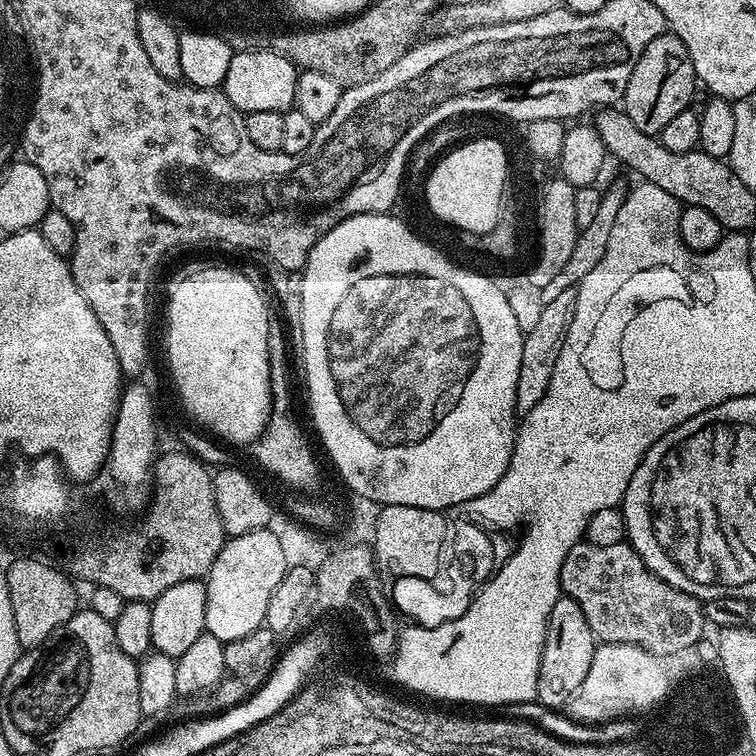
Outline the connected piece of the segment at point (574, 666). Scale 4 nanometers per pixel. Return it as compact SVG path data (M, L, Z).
M561 595L560 600L554 602L554 610L550 610L536 683L536 700L553 710L563 709L578 686L586 682L586 674L590 674L590 662L594 662L597 647L596 635L590 630L590 622L586 622L582 606L578 606L578 602L569 596Z

